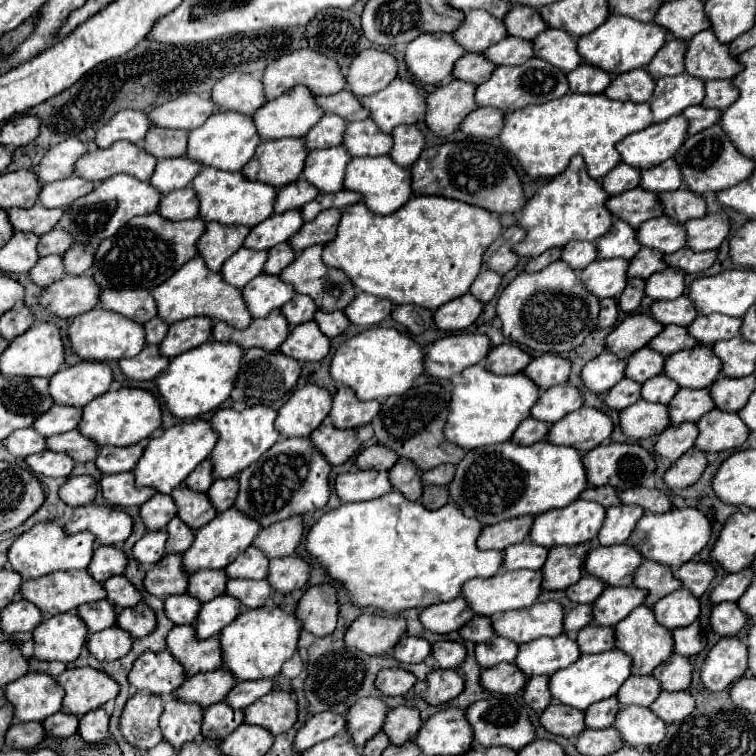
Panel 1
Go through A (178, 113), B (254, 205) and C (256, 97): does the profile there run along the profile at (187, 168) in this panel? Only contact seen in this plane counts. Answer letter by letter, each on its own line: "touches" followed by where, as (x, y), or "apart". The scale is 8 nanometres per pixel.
A: apart
B: touches (195, 176)
C: apart

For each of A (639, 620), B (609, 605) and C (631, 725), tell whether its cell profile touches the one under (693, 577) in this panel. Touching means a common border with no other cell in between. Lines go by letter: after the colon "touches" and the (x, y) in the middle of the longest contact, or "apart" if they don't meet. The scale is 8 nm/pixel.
A: apart
B: apart
C: apart

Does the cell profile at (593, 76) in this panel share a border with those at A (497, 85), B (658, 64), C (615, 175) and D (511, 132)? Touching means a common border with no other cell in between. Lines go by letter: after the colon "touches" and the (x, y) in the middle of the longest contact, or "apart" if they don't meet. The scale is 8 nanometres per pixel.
A: touches (567, 82)
B: apart
C: apart
D: touches (586, 93)

